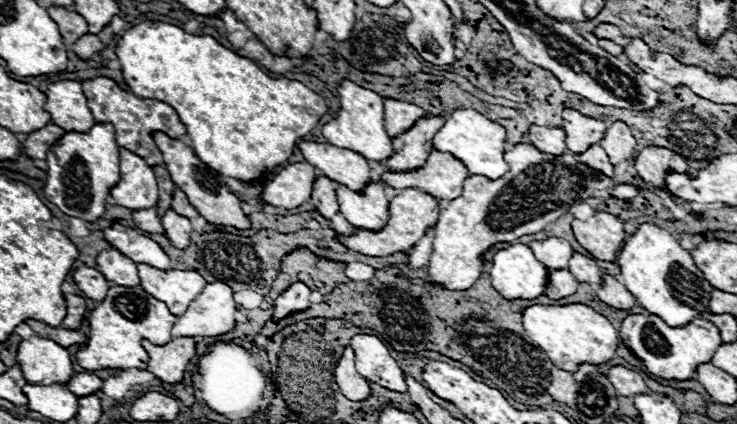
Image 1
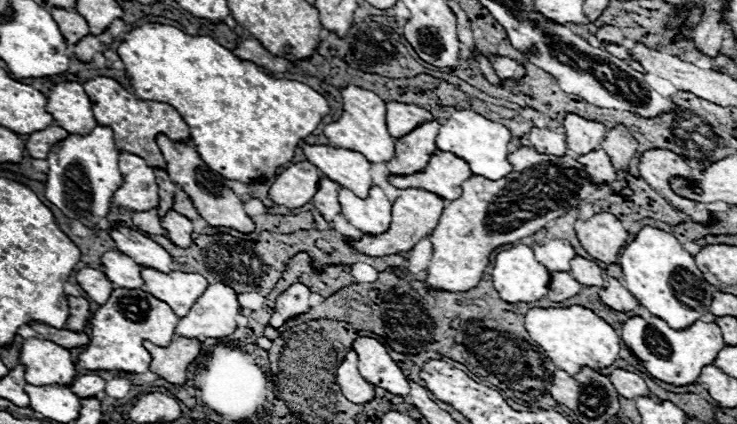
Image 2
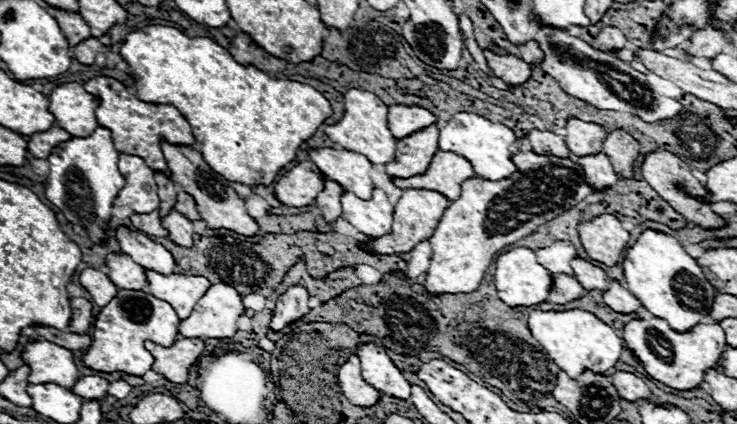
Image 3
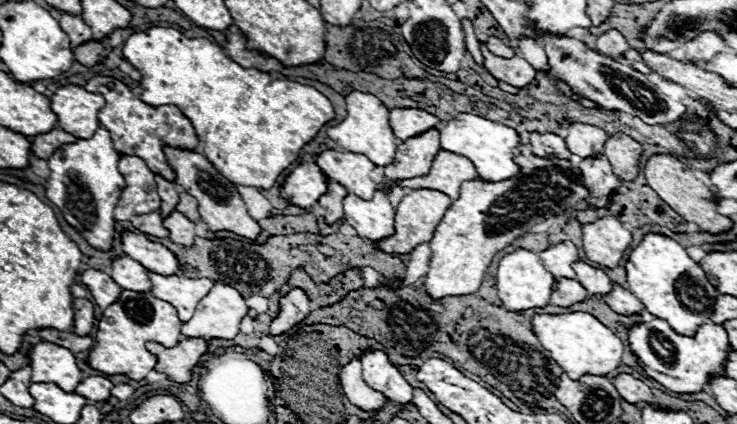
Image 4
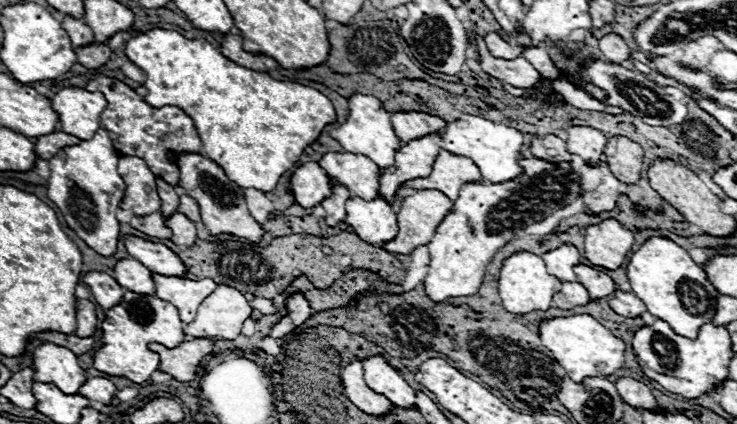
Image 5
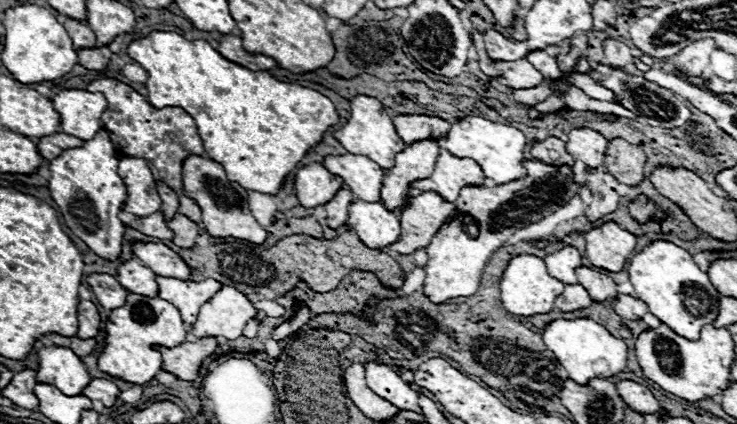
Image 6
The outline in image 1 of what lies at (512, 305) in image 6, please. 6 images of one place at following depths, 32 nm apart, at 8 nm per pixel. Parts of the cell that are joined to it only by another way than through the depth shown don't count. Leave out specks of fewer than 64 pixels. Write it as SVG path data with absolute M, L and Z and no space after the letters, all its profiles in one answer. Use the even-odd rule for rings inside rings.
M512 244L502 248L492 258L490 282L508 300L538 298L544 294L548 270L538 262L526 244Z

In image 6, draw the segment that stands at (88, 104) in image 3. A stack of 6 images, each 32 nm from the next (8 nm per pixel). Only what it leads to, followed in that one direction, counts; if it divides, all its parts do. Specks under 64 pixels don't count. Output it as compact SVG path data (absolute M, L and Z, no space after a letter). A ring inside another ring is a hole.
M78 88L62 90L52 98L54 110L60 114L62 132L80 140L90 140L102 128L100 118L106 110L106 98L98 92L86 92Z

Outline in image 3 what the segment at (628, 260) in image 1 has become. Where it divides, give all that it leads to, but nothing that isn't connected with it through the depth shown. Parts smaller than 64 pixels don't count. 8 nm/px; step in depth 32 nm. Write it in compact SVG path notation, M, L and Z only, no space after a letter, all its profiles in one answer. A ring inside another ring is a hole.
M644 230L640 238L626 250L622 258L626 288L638 296L640 304L654 316L666 320L670 328L688 332L698 322L708 320L710 304L718 290L704 278L696 260L670 234L658 230Z

